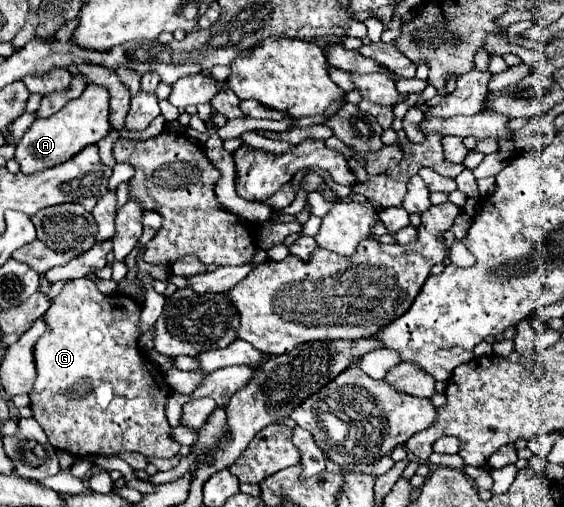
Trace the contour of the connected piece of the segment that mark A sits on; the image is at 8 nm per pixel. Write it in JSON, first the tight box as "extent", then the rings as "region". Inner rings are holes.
{"extent":[16,82,112,174],"region":[[[88,82],[82,96],[70,100],[56,114],[36,120],[28,128],[28,132],[24,134],[24,138],[16,146],[16,160],[20,162],[22,172],[34,174],[38,170],[58,166],[58,164],[70,160],[72,156],[76,156],[82,148],[86,148],[90,144],[98,144],[112,128],[110,122],[108,122],[108,114],[110,114],[110,94],[108,94],[108,90],[94,84],[94,82]]]}

